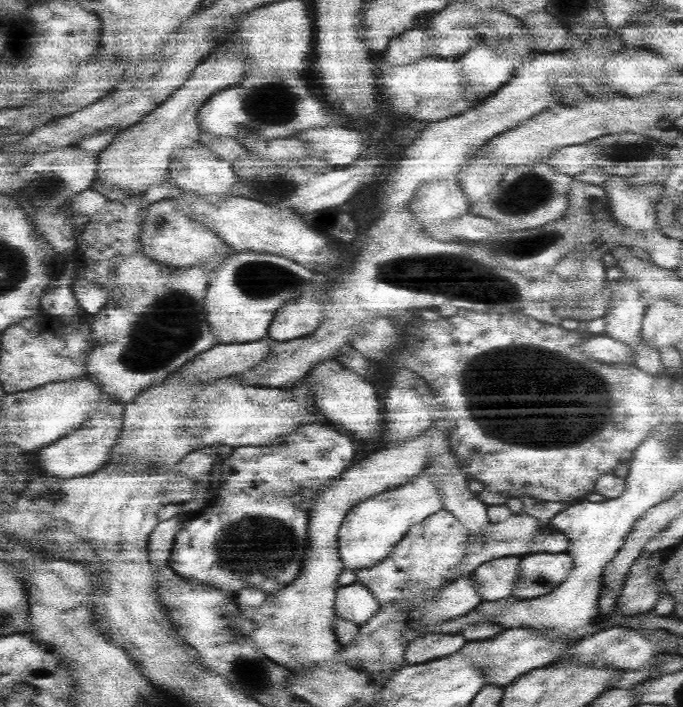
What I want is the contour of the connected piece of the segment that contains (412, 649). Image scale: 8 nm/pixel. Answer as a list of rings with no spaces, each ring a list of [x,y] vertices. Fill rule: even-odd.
[[[427,634],[415,638],[404,650],[404,663],[426,663],[460,652],[466,640],[460,634]]]

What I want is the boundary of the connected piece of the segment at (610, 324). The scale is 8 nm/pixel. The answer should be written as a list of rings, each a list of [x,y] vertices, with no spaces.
[[[628,278],[620,281],[624,284],[621,295],[623,305],[613,305],[613,312],[608,312],[605,319],[604,334],[625,343],[633,355],[634,349],[642,342],[640,340],[640,326],[644,310],[641,296],[634,291]]]

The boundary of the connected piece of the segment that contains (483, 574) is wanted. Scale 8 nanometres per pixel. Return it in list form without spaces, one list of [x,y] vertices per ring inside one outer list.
[[[522,556],[500,557],[474,569],[470,574],[483,596],[484,601],[495,601],[512,596],[512,591],[519,577],[519,564]]]

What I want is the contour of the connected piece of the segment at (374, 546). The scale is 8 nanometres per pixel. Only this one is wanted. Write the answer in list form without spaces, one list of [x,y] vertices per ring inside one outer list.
[[[420,472],[412,482],[384,491],[353,506],[346,514],[338,533],[339,559],[343,568],[355,572],[372,568],[390,556],[394,546],[406,536],[410,526],[442,509],[440,492],[432,482],[432,474]]]

